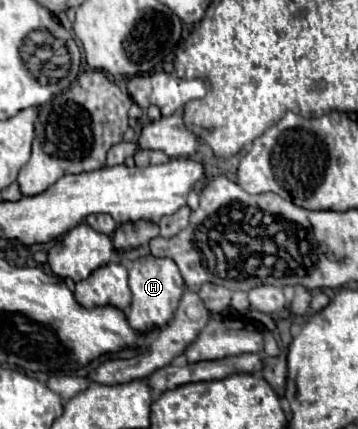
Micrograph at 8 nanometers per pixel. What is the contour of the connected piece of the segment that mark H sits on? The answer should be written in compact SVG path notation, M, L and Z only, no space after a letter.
M153 255L139 257L131 263L129 287L133 291L133 303L127 311L127 321L135 331L141 333L151 329L163 329L177 311L177 305L183 297L183 279L177 265L171 259L157 259Z

